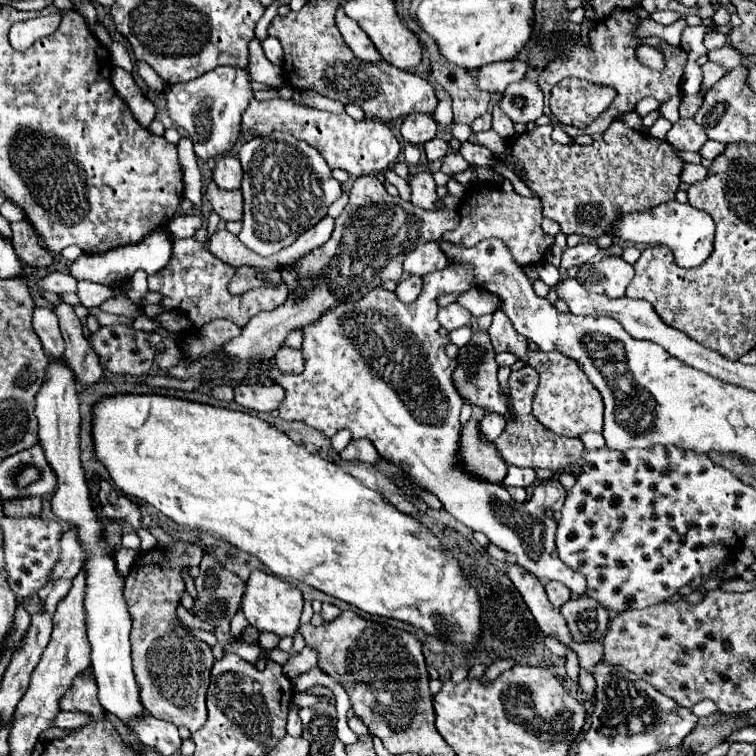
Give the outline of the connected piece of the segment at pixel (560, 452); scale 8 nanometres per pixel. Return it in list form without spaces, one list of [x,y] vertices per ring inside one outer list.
[[[527,365],[518,371],[512,371],[508,379],[510,387],[510,405],[512,413],[508,417],[506,429],[496,437],[492,443],[498,451],[498,455],[504,459],[506,465],[516,467],[532,467],[532,469],[552,469],[552,471],[570,471],[580,457],[584,455],[584,443],[580,439],[556,435],[554,431],[548,431],[534,415],[532,415],[532,395],[536,395],[539,374]]]

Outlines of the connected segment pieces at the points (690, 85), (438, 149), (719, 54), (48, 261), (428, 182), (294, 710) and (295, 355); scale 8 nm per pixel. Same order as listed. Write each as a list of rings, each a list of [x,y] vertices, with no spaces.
[[[696,61],[688,63],[688,67],[686,67],[686,71],[684,71],[682,93],[684,93],[684,95],[694,95],[694,93],[698,93],[700,83],[702,83],[702,71],[700,71],[700,67],[698,67]]]
[[[440,137],[424,143],[424,153],[428,157],[428,161],[436,161],[436,159],[442,159],[446,153],[448,153],[448,143]]]
[[[726,45],[722,49],[708,51],[708,59],[720,63],[726,69],[736,69],[740,65],[740,53],[734,47],[730,47],[730,45]]]
[[[28,219],[12,223],[12,245],[16,249],[16,255],[32,267],[48,267],[54,263],[52,255],[40,245],[38,235],[36,231],[32,231]]]
[[[418,173],[412,177],[410,181],[410,187],[412,187],[412,203],[416,207],[422,207],[422,209],[430,209],[434,211],[436,209],[436,201],[440,199],[436,195],[436,183],[432,179],[430,173]]]
[[[292,703],[290,711],[288,711],[288,725],[286,725],[286,731],[288,731],[290,735],[300,735],[300,733],[302,733],[302,723],[300,723],[298,711],[300,711],[300,707],[298,707],[296,703]]]
[[[282,347],[274,359],[276,359],[276,367],[282,373],[300,373],[302,371],[302,353],[300,351]]]

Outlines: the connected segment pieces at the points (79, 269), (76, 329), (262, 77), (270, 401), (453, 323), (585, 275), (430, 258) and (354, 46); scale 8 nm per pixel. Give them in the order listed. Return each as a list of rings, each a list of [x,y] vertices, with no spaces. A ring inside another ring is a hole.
[[[154,229],[150,231],[140,243],[134,243],[134,245],[124,245],[124,247],[116,247],[112,251],[106,251],[106,253],[92,253],[92,255],[80,255],[70,273],[80,281],[80,279],[88,279],[88,281],[96,281],[96,283],[102,283],[102,285],[110,285],[110,287],[116,287],[116,285],[122,285],[126,283],[134,271],[138,269],[144,269],[148,275],[154,275],[156,271],[164,269],[168,265],[168,261],[172,259],[172,237],[166,229]]]
[[[58,295],[58,299],[60,303],[54,307],[54,313],[60,319],[60,331],[64,337],[64,347],[66,347],[64,359],[76,373],[78,381],[86,387],[102,377],[102,367],[84,335],[84,325],[74,315],[74,307],[64,303],[62,295]]]
[[[254,39],[250,43],[250,65],[248,65],[248,73],[254,81],[270,87],[270,89],[278,89],[284,83],[284,75],[282,75],[282,67],[274,65],[266,59],[258,39]]]
[[[240,383],[234,387],[234,401],[258,413],[270,413],[278,409],[282,399],[284,389],[278,383],[256,383],[256,385]]]
[[[450,303],[450,305],[442,307],[440,313],[438,313],[440,325],[442,325],[444,329],[448,329],[448,331],[454,331],[454,329],[458,329],[458,327],[468,325],[468,323],[470,323],[470,317],[472,317],[470,311],[464,311],[464,307],[460,307],[458,303]]]
[[[604,257],[594,265],[580,265],[576,281],[590,293],[622,297],[634,277],[634,267],[622,257]]]
[[[436,241],[422,243],[414,251],[410,251],[408,257],[404,259],[404,271],[412,275],[420,275],[420,277],[426,273],[444,269],[446,265],[448,265],[448,259],[444,251],[440,251],[440,245]]]
[[[338,9],[336,13],[336,25],[344,37],[344,41],[348,43],[348,47],[352,49],[352,53],[368,63],[378,63],[382,61],[380,53],[376,51],[376,47],[372,45],[372,41],[368,39],[368,35],[358,27],[356,21],[352,21],[350,17],[346,17],[346,13],[342,9]]]

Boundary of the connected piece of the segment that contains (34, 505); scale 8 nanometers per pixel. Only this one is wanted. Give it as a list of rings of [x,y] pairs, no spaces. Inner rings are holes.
[[[26,497],[26,499],[14,499],[4,503],[4,515],[14,519],[26,519],[26,517],[40,517],[42,503],[40,497]]]

